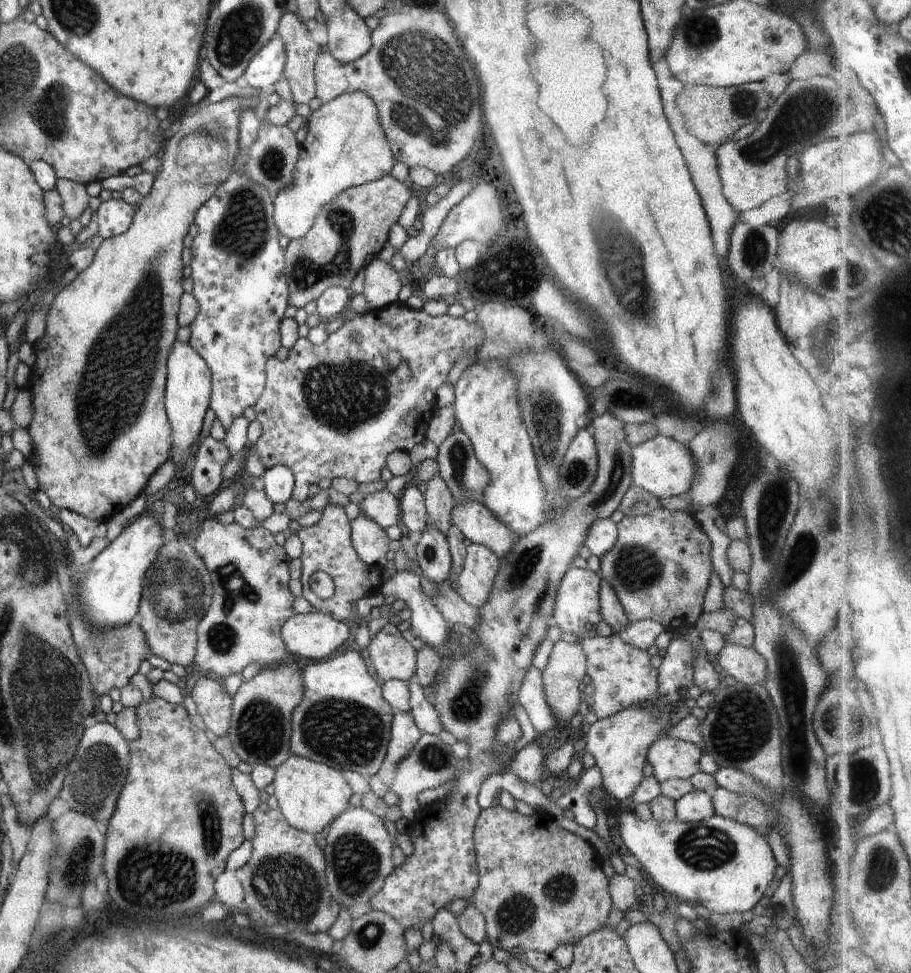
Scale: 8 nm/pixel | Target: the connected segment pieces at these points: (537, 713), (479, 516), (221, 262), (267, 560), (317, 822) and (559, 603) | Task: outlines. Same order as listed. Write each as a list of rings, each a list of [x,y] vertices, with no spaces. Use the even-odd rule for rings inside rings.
[[[532,665],[517,692],[517,702],[526,710],[538,735],[547,733],[558,724],[545,699],[541,673]]]
[[[484,503],[455,504],[451,522],[460,529],[465,542],[487,546],[499,560],[512,550],[518,538]]]
[[[232,169],[230,176],[216,188],[213,195],[207,201],[204,201],[204,204],[195,214],[194,223],[198,226],[199,232],[198,235],[194,237],[193,244],[190,248],[192,258],[186,272],[187,275],[192,278],[193,290],[191,293],[199,302],[199,309],[201,312],[198,313],[198,316],[190,325],[191,336],[189,343],[192,345],[192,348],[196,349],[197,354],[206,361],[206,364],[210,369],[212,388],[209,407],[214,410],[216,418],[223,424],[226,432],[229,431],[233,420],[242,417],[242,413],[249,406],[254,407],[258,398],[263,394],[267,381],[267,374],[265,371],[267,360],[270,357],[274,357],[281,347],[280,325],[282,320],[285,319],[285,310],[289,305],[289,288],[285,277],[285,250],[282,249],[278,243],[278,236],[280,236],[280,233],[273,219],[273,199],[274,195],[270,194],[264,187],[253,183],[244,173],[238,173],[236,170]]]
[[[208,519],[202,524],[202,529],[200,529],[200,534],[194,538],[196,541],[193,542],[194,550],[196,554],[202,559],[202,562],[206,565],[208,569],[211,583],[213,586],[213,593],[211,598],[211,603],[209,604],[206,614],[201,618],[200,624],[197,626],[197,647],[194,664],[196,664],[202,671],[203,676],[214,676],[221,682],[230,674],[242,673],[242,670],[252,664],[252,662],[259,662],[262,667],[274,667],[280,663],[287,661],[286,656],[289,654],[286,643],[282,640],[281,630],[283,624],[291,617],[296,614],[293,609],[294,595],[290,593],[288,589],[288,581],[290,580],[290,573],[288,568],[291,562],[291,558],[287,555],[284,547],[276,543],[275,535],[273,535],[269,530],[260,526],[251,529],[244,528],[240,526],[235,520],[230,524],[224,526],[214,519]]]
[[[291,754],[277,766],[273,784],[278,808],[287,823],[296,830],[313,835],[321,833],[339,814],[351,806],[348,801],[353,792],[342,772],[304,757]]]
[[[570,567],[557,586],[554,610],[549,618],[551,624],[558,626],[563,633],[576,634],[578,638],[591,633],[594,626],[603,620],[599,605],[601,579],[597,573],[588,568]]]

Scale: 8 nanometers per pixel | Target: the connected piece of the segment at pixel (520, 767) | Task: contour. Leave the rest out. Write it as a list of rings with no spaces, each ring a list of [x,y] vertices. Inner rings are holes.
[[[533,743],[518,748],[507,771],[520,777],[526,784],[538,786],[546,774],[545,757],[541,748]]]

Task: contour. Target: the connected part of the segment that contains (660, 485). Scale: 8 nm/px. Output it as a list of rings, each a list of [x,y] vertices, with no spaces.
[[[657,434],[654,438],[633,446],[631,453],[633,483],[659,499],[686,495],[694,486],[699,474],[697,460],[689,446],[664,435]]]

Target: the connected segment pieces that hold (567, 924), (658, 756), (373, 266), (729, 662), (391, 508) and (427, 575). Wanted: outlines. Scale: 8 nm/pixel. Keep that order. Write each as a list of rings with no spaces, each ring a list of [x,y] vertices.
[[[494,804],[490,808],[482,809],[473,830],[473,841],[476,851],[476,860],[479,874],[479,883],[472,894],[472,902],[480,910],[485,918],[486,940],[494,947],[502,950],[522,948],[524,950],[535,950],[550,954],[558,945],[575,945],[583,936],[600,930],[606,925],[608,914],[610,914],[612,899],[609,893],[610,880],[602,871],[603,860],[596,848],[575,833],[563,829],[547,812],[537,812],[533,815],[522,815],[518,811],[509,811],[500,804]]]
[[[662,736],[651,744],[647,762],[652,765],[654,778],[659,783],[668,779],[689,780],[700,771],[698,761],[703,753],[694,743]]]
[[[378,256],[364,268],[365,288],[362,293],[372,310],[380,311],[398,303],[398,292],[402,290],[400,272]]]
[[[726,642],[717,656],[730,681],[745,685],[764,684],[767,675],[766,661],[754,648]]]
[[[387,490],[367,495],[360,507],[364,510],[364,515],[383,529],[394,524],[400,525],[399,499]]]
[[[427,524],[415,544],[415,559],[422,569],[424,581],[447,581],[451,574],[451,552],[447,538],[436,528]]]

